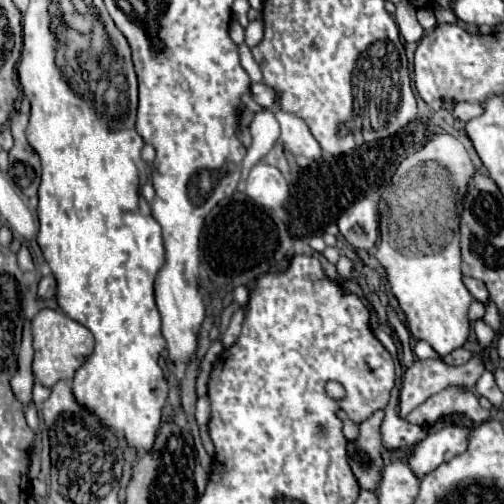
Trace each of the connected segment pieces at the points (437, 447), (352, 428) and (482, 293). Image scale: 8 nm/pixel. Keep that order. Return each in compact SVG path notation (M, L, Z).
M445 425L443 429L429 433L427 439L421 441L413 449L413 453L407 461L409 469L417 477L431 473L443 461L449 461L455 455L459 455L461 451L465 451L467 435L469 435L469 429L463 427L463 425Z
M339 415L339 419L343 421L343 435L347 441L357 439L357 423L353 423L347 415Z
M465 277L463 281L465 281L469 293L473 295L473 299L481 301L483 305L487 305L487 301L489 301L489 291L487 291L485 283L481 283L481 281L477 281L477 279L471 279L471 277Z

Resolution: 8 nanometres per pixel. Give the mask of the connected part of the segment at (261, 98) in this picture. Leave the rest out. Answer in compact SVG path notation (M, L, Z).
M253 83L251 85L251 95L263 107L271 107L275 103L275 91L265 83Z

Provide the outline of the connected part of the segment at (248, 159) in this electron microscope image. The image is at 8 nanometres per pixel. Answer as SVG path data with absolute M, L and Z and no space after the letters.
M271 111L255 113L255 119L251 123L251 137L253 137L253 143L247 149L247 155L243 159L243 171L241 171L243 181L247 179L251 167L257 165L279 139L279 123L275 121Z

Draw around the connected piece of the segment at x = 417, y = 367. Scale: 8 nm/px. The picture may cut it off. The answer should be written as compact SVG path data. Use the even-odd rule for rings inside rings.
M473 355L465 365L455 367L455 365L447 365L441 359L427 359L427 361L415 361L405 373L403 373L403 387L401 387L401 395L399 395L399 417L407 417L407 413L411 413L415 407L419 407L427 397L443 391L449 385L459 385L459 387L473 387L477 383L477 379L481 377L481 373L485 371L481 355Z

